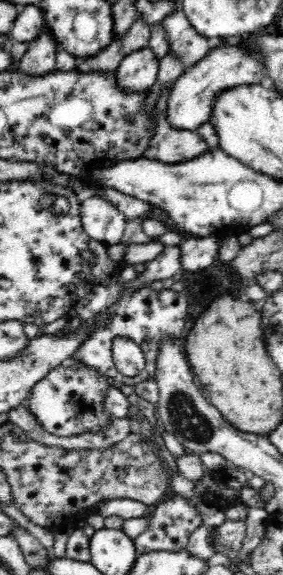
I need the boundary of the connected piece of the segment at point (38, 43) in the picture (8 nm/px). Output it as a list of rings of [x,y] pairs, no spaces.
[[[47,27],[42,35],[33,39],[19,60],[20,72],[42,75],[51,72],[56,67],[56,53],[58,53],[58,42],[52,36]]]

